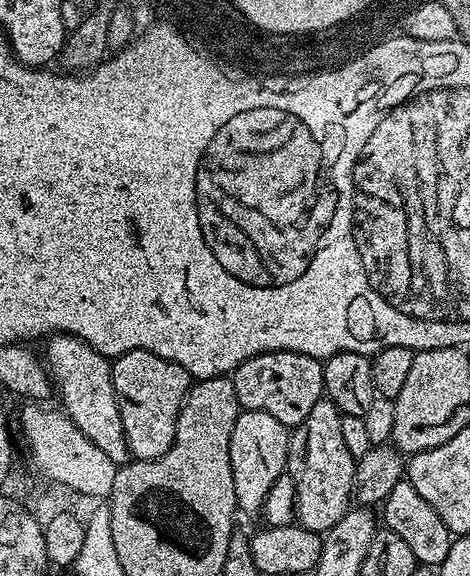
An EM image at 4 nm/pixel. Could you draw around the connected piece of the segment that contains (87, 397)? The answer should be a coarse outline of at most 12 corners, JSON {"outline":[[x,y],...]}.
{"outline":[[53,335],[60,408],[118,467],[130,460],[110,358]]}

